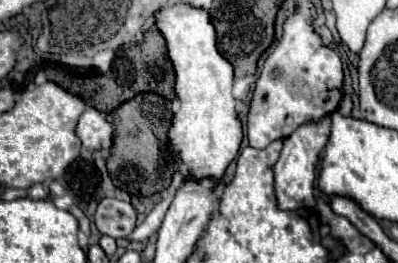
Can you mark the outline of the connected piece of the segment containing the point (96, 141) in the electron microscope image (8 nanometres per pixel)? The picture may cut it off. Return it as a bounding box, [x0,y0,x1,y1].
[75,107,113,149]

